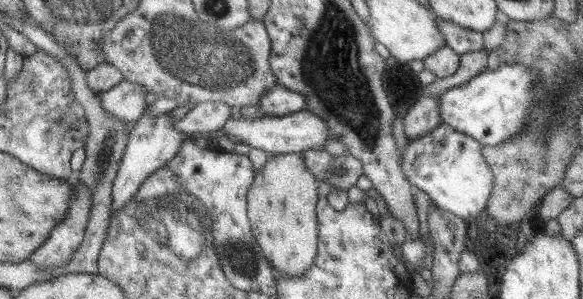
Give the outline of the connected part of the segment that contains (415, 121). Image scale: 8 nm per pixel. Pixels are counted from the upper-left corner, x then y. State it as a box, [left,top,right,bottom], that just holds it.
[401,94,440,140]

